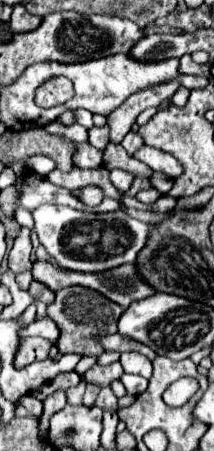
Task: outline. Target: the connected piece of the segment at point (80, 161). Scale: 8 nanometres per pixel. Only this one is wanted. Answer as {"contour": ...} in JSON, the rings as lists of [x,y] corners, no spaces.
{"contour":[[[77,143],[73,153],[73,163],[79,169],[95,169],[103,163],[103,151],[95,149],[91,143]]]}

